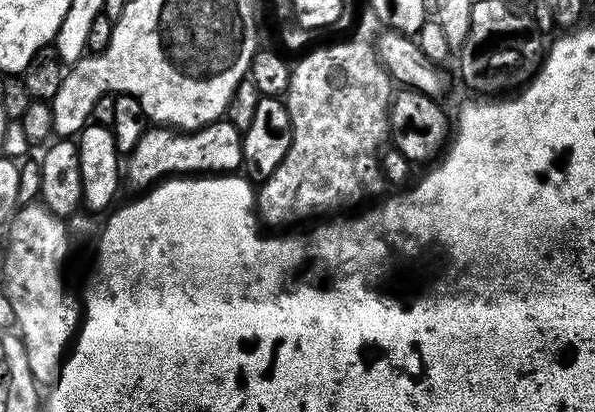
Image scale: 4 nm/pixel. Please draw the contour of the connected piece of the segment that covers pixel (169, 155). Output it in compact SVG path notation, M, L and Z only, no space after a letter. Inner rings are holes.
M226 119L194 131L151 127L139 137L126 161L128 179L143 191L172 175L227 175L238 170L243 163L243 139Z

